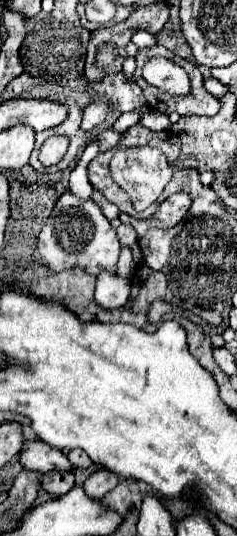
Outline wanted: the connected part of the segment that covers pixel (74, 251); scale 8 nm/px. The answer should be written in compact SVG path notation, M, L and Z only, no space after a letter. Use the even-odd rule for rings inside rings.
M64 192L50 214L50 222L46 222L38 236L38 252L52 272L62 272L78 266L84 272L98 276L102 270L112 274L116 272L120 242L116 238L116 230L110 226L108 218L102 214L96 202L80 200L72 192Z

